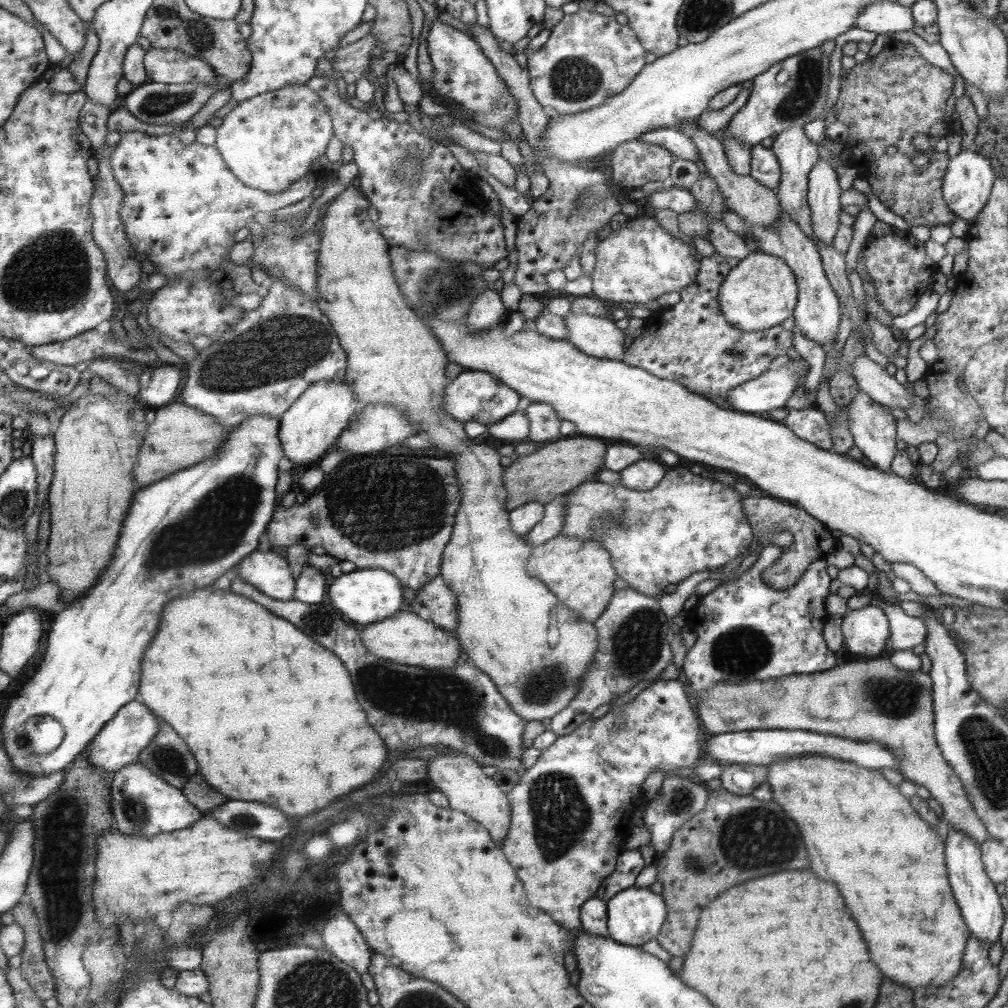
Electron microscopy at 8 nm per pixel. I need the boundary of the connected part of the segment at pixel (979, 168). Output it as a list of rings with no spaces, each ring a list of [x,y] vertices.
[[[964,149],[948,159],[945,176],[942,182],[942,197],[947,206],[959,217],[971,223],[983,210],[990,198],[994,186],[994,169],[990,159],[983,157],[977,151]]]

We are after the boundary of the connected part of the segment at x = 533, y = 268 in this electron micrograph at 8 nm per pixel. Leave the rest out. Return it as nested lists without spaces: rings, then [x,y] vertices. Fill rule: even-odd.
[[[545,155],[541,159],[543,174],[549,181],[545,194],[530,203],[524,215],[515,220],[515,261],[514,286],[524,295],[539,297],[549,288],[545,275],[555,269],[561,270],[567,261],[583,246],[583,239],[589,232],[598,234],[599,228],[619,212],[619,198],[611,192],[607,178],[599,170],[587,170],[577,166],[563,166],[562,162]]]

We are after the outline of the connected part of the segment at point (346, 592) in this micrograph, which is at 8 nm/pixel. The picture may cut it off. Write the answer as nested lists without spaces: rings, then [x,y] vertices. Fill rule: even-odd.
[[[381,568],[355,569],[348,573],[341,573],[335,578],[329,578],[326,600],[347,620],[355,624],[373,624],[381,622],[399,611],[401,606],[401,588],[399,580],[390,571]]]

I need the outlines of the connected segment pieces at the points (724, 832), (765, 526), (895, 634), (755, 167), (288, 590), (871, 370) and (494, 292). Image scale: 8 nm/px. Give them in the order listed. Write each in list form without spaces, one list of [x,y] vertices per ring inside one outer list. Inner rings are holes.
[[[722,786],[717,790],[713,789],[707,799],[706,809],[687,820],[683,826],[679,826],[673,840],[670,841],[670,848],[663,852],[656,852],[651,862],[654,877],[663,886],[661,895],[666,903],[666,920],[655,940],[671,956],[681,957],[689,950],[689,942],[693,938],[699,912],[711,900],[715,900],[717,894],[749,878],[759,878],[759,876],[767,876],[783,870],[799,870],[809,866],[807,852],[799,838],[799,832],[795,830],[793,820],[785,818],[785,812],[779,808],[779,804],[772,800],[762,802],[751,795],[731,794]]]
[[[752,490],[747,498],[743,498],[743,510],[747,510],[747,520],[753,528],[753,536],[763,538],[773,535],[773,533],[780,533],[783,530],[788,530],[793,535],[793,542],[789,546],[779,546],[782,550],[779,559],[773,565],[768,566],[762,572],[762,580],[767,586],[775,590],[785,590],[792,587],[799,582],[799,577],[803,576],[807,568],[815,559],[822,559],[837,550],[839,544],[837,540],[830,534],[830,529],[825,527],[818,519],[811,518],[802,507],[793,504],[785,504],[767,498],[755,498],[751,496],[755,493]]]
[[[876,593],[871,594],[870,605],[879,607],[890,619],[889,652],[912,649],[925,642],[925,623],[919,617],[908,616],[898,604],[881,599]]]
[[[759,144],[751,146],[749,176],[767,189],[776,192],[781,184],[781,167],[772,149]]]
[[[255,550],[253,553],[249,553],[246,557],[243,557],[238,562],[237,577],[243,578],[243,582],[250,583],[253,588],[256,588],[261,592],[279,601],[290,601],[294,597],[293,588],[297,582],[293,582],[291,578],[291,572],[285,564],[285,560],[281,556],[277,556],[277,553],[273,551],[260,552]]]
[[[863,353],[855,356],[851,364],[851,377],[859,390],[865,392],[877,405],[887,408],[909,410],[914,402],[903,385],[885,372],[879,364],[868,359]]]
[[[490,283],[489,288],[478,292],[478,297],[474,299],[470,312],[465,318],[466,325],[472,332],[478,334],[500,324],[507,318],[507,315],[499,297],[498,287]]]

